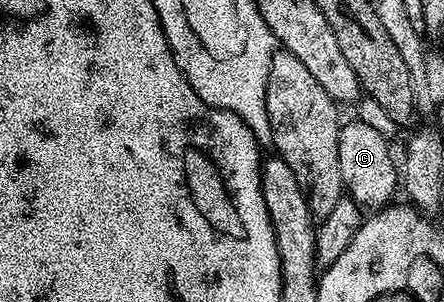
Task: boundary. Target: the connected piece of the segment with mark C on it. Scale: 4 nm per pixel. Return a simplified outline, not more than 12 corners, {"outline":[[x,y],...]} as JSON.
{"outline":[[366,122],[340,129],[345,193],[382,208],[400,186],[386,138]]}

